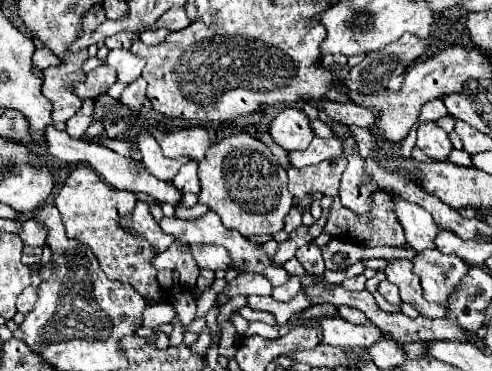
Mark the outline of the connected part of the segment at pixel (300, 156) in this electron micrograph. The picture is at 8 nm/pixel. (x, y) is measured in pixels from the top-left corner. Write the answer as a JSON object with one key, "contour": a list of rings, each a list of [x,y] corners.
{"contour":[[[314,137],[306,151],[288,151],[288,161],[292,167],[306,167],[340,155],[342,155],[342,143],[336,137],[330,139]]]}

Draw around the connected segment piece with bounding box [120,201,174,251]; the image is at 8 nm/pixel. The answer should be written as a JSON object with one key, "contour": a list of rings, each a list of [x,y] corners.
{"contour":[[[140,201],[140,203],[136,205],[134,213],[128,215],[128,217],[124,217],[124,219],[120,221],[120,225],[132,229],[132,231],[138,233],[138,235],[144,235],[158,251],[168,249],[168,245],[174,241],[172,235],[166,235],[166,233],[158,227],[158,223],[156,223],[156,221],[152,219],[152,215],[150,215],[148,203],[144,203],[144,201]]]}

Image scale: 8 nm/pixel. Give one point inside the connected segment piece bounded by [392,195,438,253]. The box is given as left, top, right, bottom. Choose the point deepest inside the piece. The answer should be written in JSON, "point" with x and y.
{"point":[420,229]}

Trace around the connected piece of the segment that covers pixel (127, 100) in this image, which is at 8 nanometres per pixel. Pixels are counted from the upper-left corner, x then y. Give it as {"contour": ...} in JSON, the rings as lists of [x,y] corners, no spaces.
{"contour":[[[138,77],[136,81],[132,81],[120,95],[122,103],[128,105],[132,111],[138,111],[146,101],[146,81],[142,77]]]}

